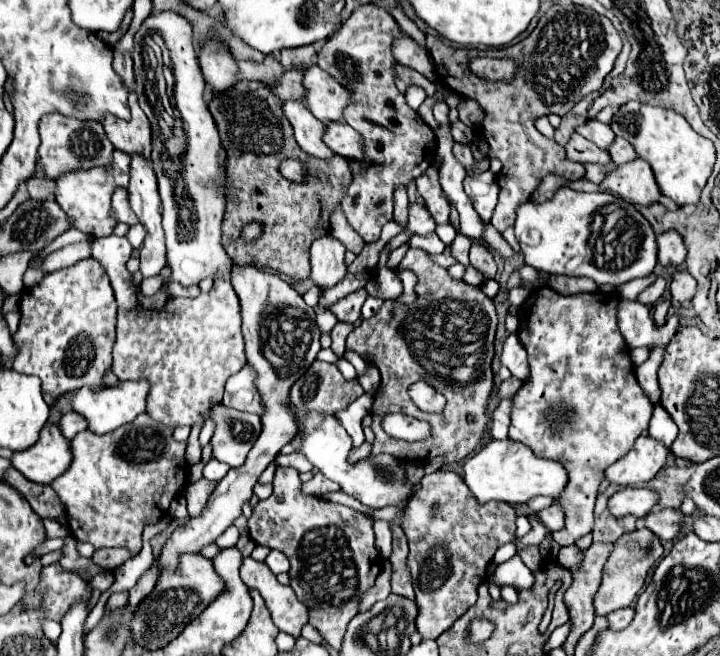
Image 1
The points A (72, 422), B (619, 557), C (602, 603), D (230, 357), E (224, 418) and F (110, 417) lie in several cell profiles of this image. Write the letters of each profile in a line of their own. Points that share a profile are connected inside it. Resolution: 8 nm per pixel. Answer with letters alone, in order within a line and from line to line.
A
B C
D
E
F

